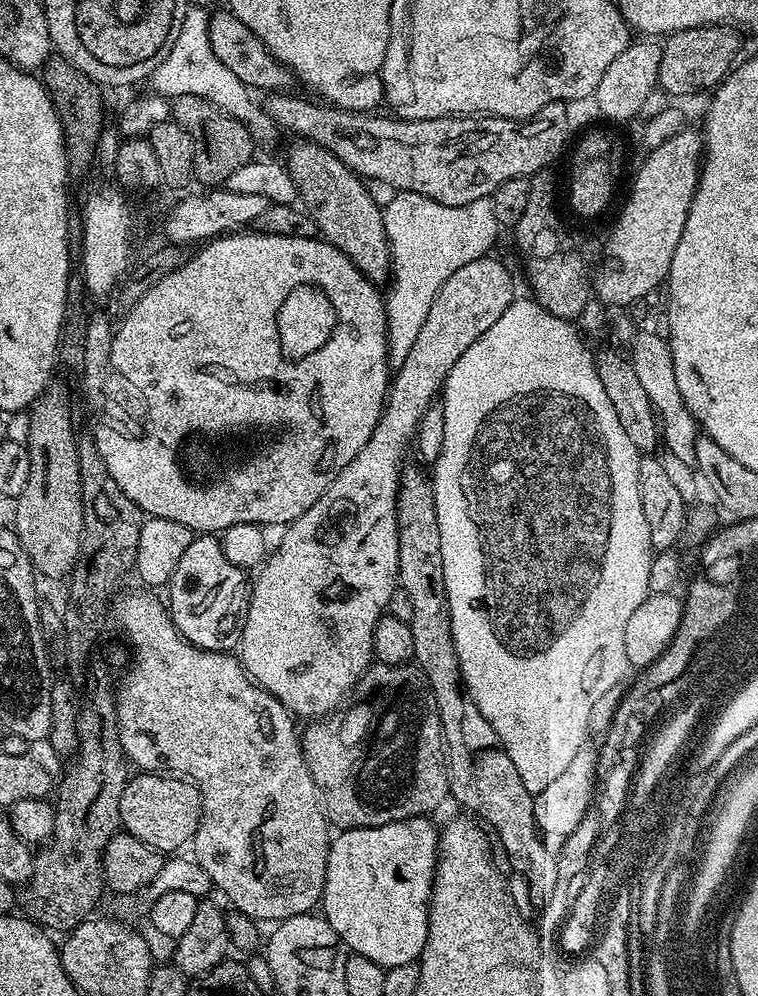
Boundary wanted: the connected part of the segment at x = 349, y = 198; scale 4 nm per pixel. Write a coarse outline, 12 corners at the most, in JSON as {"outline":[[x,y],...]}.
{"outline":[[303,138],[286,171],[319,235],[377,286],[392,271],[369,185]]}

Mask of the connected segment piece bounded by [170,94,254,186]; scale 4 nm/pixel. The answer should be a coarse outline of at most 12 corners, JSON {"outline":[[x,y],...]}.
{"outline":[[194,94],[171,119],[196,141],[193,177],[223,185],[253,163],[252,135]]}

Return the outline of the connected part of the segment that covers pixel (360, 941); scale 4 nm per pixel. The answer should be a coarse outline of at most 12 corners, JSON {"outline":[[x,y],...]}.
{"outline":[[415,816],[328,846],[322,915],[386,970],[419,961],[440,833]]}

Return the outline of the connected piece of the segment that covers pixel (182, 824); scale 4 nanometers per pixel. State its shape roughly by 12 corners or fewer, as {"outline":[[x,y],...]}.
{"outline":[[141,771],[122,790],[126,832],[162,854],[195,837],[201,794]]}

